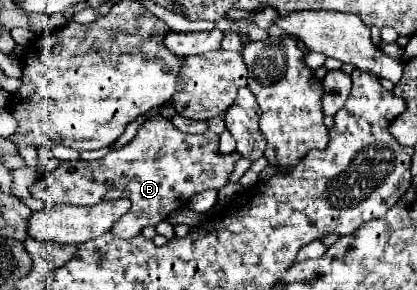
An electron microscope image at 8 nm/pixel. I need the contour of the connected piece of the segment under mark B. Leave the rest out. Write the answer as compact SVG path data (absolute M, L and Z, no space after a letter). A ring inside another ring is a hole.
M162 116L148 118L132 142L112 150L100 160L60 162L60 166L42 176L30 194L50 204L96 204L102 200L128 198L132 202L128 214L124 214L114 226L112 234L118 238L134 238L146 226L156 226L166 220L170 212L188 206L190 196L208 190L222 188L234 170L240 154L222 156L219 136L207 131L204 134L178 132L170 120Z

